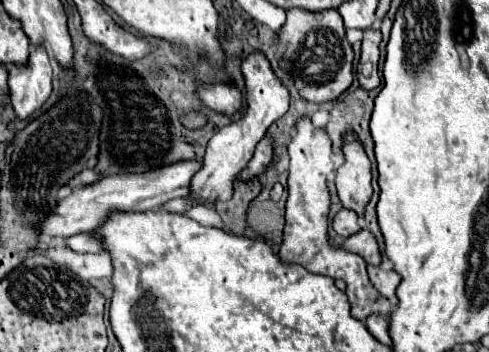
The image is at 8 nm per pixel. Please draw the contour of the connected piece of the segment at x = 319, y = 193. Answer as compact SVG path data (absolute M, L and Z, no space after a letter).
M301 118L297 122L297 134L289 144L289 198L287 198L287 214L285 214L285 234L279 250L281 262L301 264L309 272L325 274L331 278L343 278L347 282L347 296L351 302L351 314L365 322L369 316L387 316L389 300L381 296L367 278L367 264L359 254L345 252L341 248L333 248L329 242L329 208L331 196L327 188L327 176L335 172L331 158L331 140L323 130L317 130L309 118Z

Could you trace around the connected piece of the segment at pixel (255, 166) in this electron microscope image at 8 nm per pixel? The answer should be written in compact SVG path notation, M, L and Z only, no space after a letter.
M263 138L263 140L257 144L257 148L255 148L255 154L253 154L249 166L239 174L239 178L249 180L249 178L261 174L261 172L267 168L267 164L271 162L271 154L273 154L271 140L269 140L269 138Z

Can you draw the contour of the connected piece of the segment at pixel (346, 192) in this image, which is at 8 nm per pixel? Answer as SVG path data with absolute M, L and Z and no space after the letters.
M353 136L353 140L343 138L343 156L345 162L337 168L335 176L337 194L345 208L355 210L361 216L373 194L371 164L357 136Z

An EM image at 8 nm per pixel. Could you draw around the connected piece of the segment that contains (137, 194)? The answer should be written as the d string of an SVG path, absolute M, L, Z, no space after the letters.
M177 162L151 170L145 174L117 174L101 178L83 190L71 192L67 198L57 202L51 216L41 222L41 234L49 236L75 236L81 232L93 232L101 226L113 212L147 212L157 210L161 204L173 198L183 198L189 194L189 180L201 168L201 162Z

